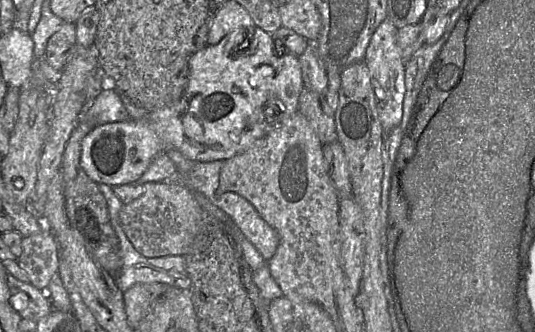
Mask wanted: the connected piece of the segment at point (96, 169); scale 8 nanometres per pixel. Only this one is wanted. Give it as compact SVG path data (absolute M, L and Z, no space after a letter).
M236 30L233 33L225 36L218 44L208 45L205 48L193 54L188 62L188 82L185 92L182 97L174 104L162 107L160 109L150 111L145 119L107 123L93 127L81 142L80 166L86 175L97 184L105 184L109 186L128 185L138 180L147 170L154 158L160 153L166 153L168 150L176 150L187 159L195 162L213 162L225 161L251 147L255 142L261 139L254 137L252 134L253 120L256 119L258 110L265 103L283 104L285 113L290 113L289 116L299 111L299 96L305 88L302 78L301 65L299 62L300 54L288 54L285 51L282 54L259 52L259 54L251 54L251 37L245 30Z

